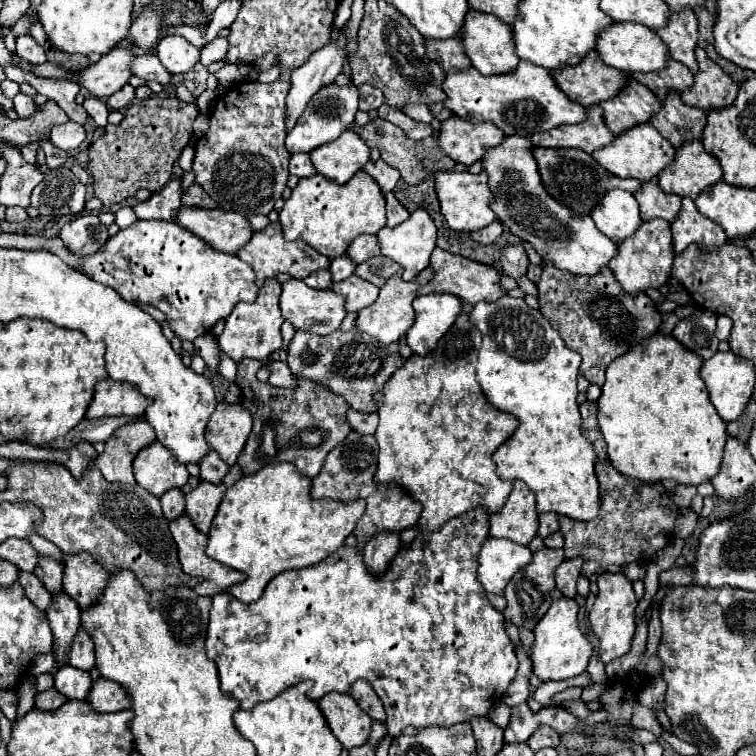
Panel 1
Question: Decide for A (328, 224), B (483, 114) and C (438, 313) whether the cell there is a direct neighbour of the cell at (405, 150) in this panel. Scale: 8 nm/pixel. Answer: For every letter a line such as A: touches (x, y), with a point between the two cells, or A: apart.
A: apart
B: apart
C: apart

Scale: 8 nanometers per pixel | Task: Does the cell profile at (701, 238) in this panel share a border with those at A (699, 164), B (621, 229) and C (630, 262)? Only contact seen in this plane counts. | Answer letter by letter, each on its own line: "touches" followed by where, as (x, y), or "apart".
A: touches (689, 197)
B: apart
C: touches (672, 239)

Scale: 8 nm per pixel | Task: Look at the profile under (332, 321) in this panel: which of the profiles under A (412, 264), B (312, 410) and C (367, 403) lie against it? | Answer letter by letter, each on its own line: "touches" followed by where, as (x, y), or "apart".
A: apart
B: apart
C: touches (315, 333)

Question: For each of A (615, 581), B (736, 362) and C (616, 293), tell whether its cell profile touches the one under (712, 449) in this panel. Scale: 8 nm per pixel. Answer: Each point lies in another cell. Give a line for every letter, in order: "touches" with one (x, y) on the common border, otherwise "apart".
A: apart
B: touches (708, 394)
C: touches (623, 354)

